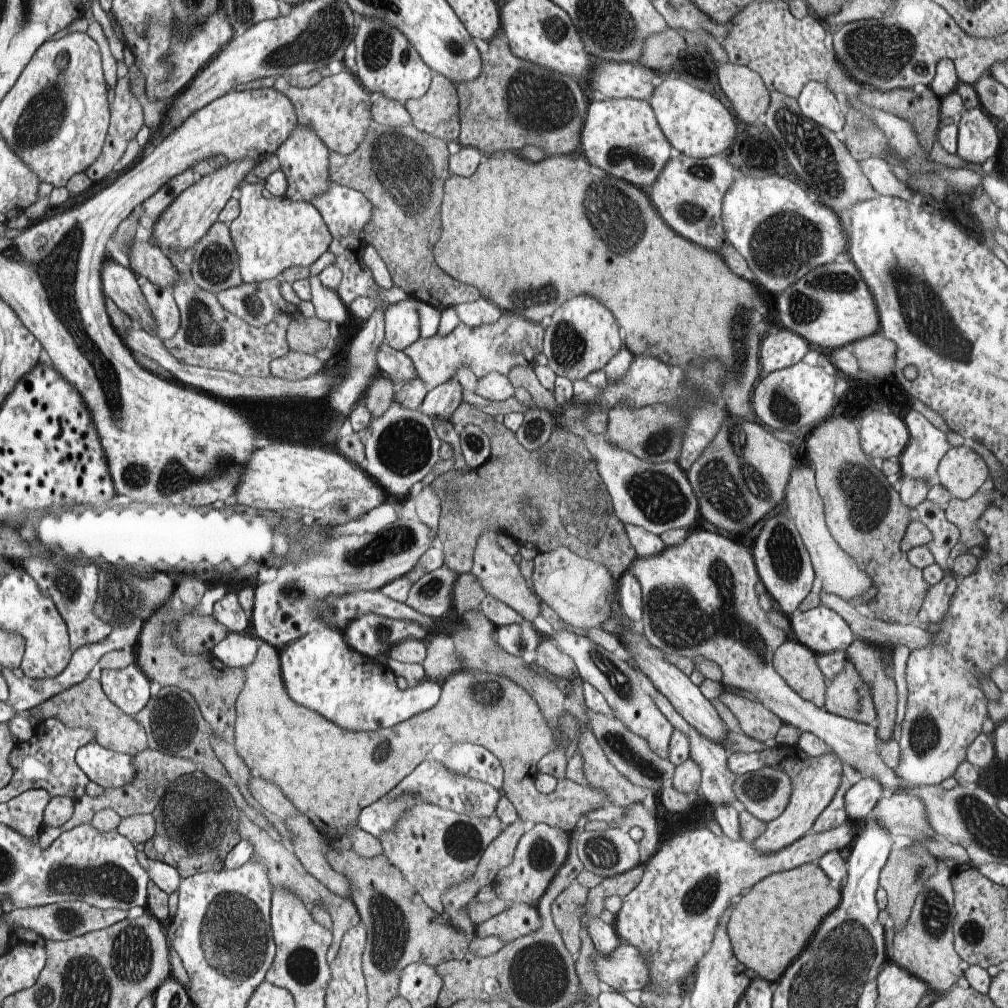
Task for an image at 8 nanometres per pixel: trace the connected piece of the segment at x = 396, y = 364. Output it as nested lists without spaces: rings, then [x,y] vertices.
[[[383,342],[376,350],[376,364],[381,373],[390,376],[395,384],[404,385],[417,376],[410,358],[403,351],[394,350]]]

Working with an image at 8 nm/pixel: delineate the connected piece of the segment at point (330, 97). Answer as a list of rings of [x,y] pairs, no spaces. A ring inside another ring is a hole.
[[[344,70],[339,74],[322,78],[312,88],[291,86],[283,77],[278,77],[272,88],[290,98],[296,106],[298,125],[302,128],[312,128],[329,152],[352,154],[364,141],[370,124],[373,124],[372,116],[370,116],[371,94],[359,82],[356,75]]]

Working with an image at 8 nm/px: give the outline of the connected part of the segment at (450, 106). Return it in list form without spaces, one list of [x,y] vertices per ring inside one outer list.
[[[435,73],[428,92],[420,99],[405,104],[412,125],[434,138],[458,141],[461,132],[459,97],[456,84]]]

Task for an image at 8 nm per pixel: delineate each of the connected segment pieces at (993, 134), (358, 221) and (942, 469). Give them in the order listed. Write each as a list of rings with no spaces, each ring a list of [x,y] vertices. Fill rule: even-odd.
[[[980,107],[958,115],[957,155],[962,160],[982,165],[997,154],[999,146],[998,132]]]
[[[330,181],[330,188],[324,194],[316,196],[312,200],[312,204],[326,222],[328,231],[333,238],[338,240],[338,238],[346,238],[346,236],[356,236],[356,238],[364,240],[366,224],[370,222],[370,216],[372,216],[372,204],[366,200],[364,194]]]
[[[965,445],[951,447],[937,467],[938,483],[952,497],[967,500],[990,480],[989,467],[980,454]]]

